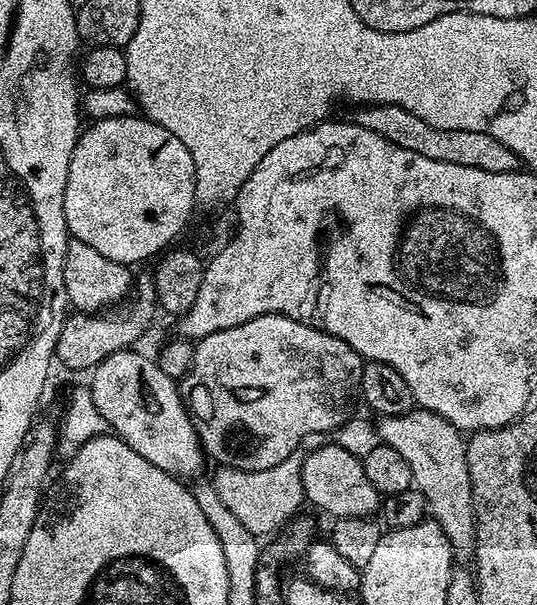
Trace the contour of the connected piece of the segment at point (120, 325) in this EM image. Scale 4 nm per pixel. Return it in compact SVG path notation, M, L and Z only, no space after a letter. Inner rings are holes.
M150 279L138 281L137 292L139 297L132 299L124 312L119 310L107 310L102 314L71 314L64 320L61 326L61 334L57 338L55 355L58 363L63 363L67 368L94 368L105 357L114 352L130 349L139 340L139 335L151 324L151 319L157 313L157 301L155 298L155 286ZM131 304L131 305L130 305Z

